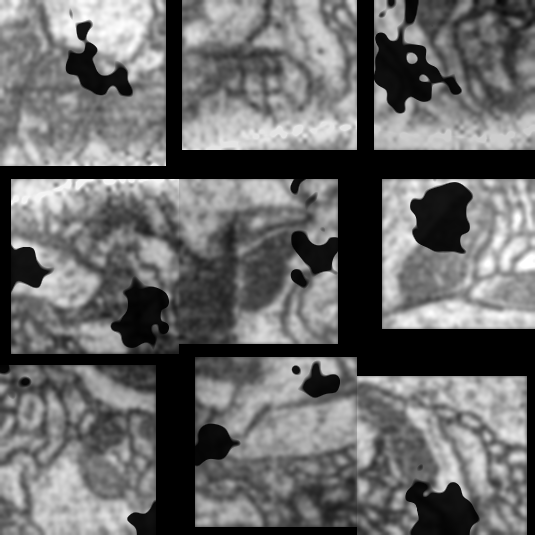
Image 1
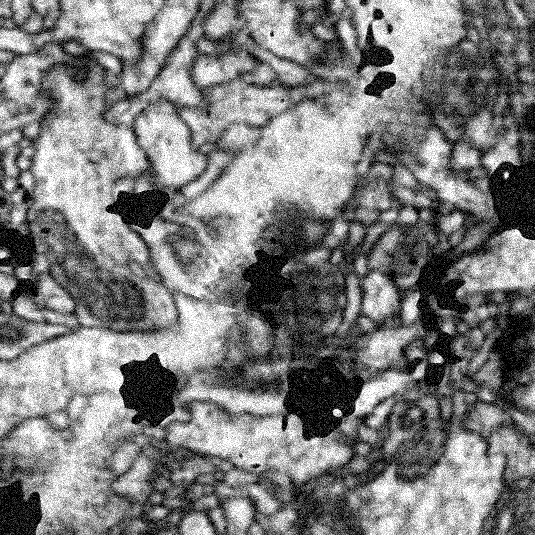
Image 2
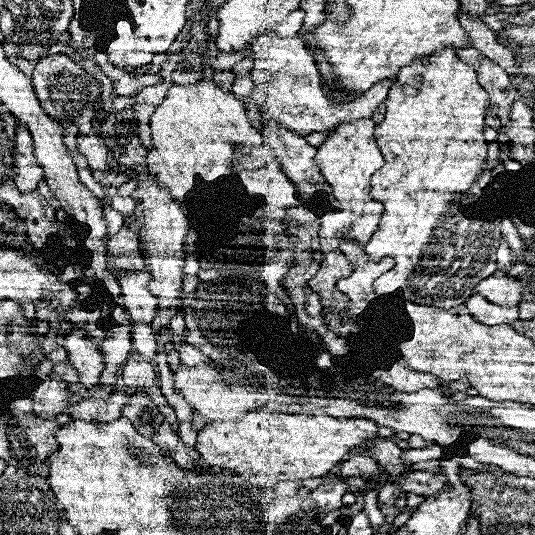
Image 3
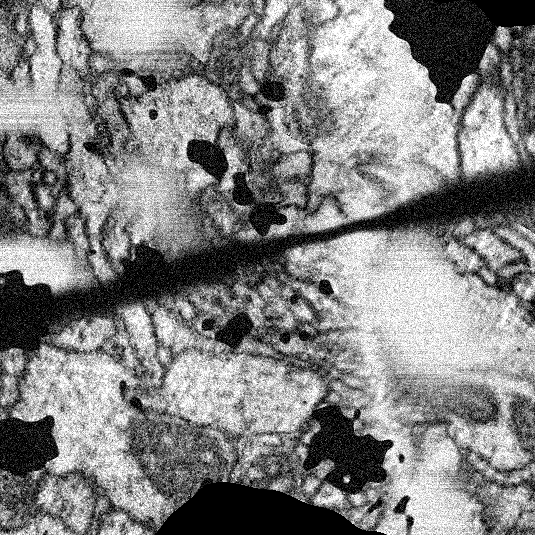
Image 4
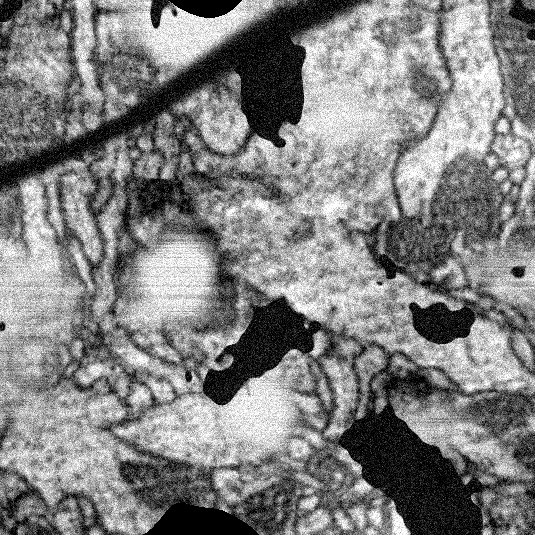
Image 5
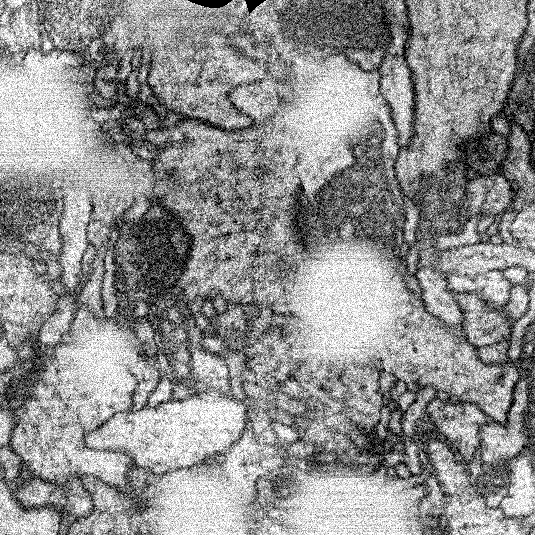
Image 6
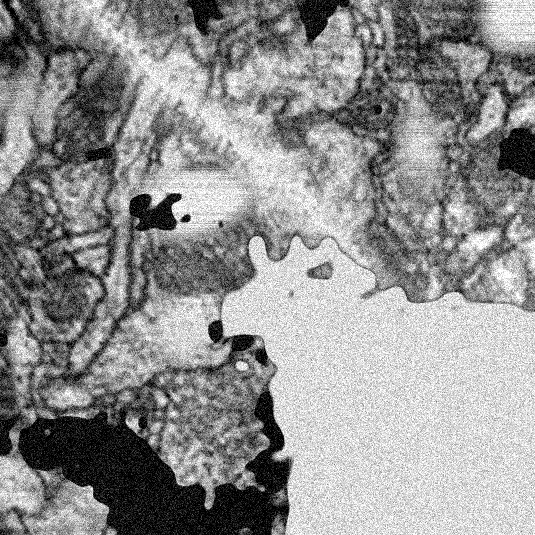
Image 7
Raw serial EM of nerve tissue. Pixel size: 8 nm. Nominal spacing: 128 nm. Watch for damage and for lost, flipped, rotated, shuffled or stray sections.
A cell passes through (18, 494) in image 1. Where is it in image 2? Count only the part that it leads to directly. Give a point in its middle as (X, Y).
(522, 463)

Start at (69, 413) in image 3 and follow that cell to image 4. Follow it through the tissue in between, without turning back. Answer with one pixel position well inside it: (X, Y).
(86, 335)

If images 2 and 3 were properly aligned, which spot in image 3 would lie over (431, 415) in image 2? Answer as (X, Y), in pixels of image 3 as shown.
(124, 416)

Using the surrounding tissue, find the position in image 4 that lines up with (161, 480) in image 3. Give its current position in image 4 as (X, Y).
(134, 423)

